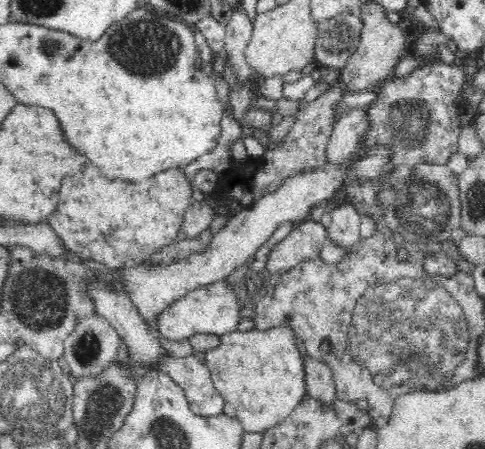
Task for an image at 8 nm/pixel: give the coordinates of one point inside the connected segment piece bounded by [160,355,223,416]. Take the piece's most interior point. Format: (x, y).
(191, 373)

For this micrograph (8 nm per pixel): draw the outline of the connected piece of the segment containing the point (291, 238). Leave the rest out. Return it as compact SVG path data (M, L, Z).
M306 218L295 224L293 229L280 241L266 258L270 273L289 268L306 260L320 256L324 241L328 238L327 228L322 223Z

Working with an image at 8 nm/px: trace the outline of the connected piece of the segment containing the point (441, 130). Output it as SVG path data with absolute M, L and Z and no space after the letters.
M434 61L420 62L414 72L402 80L390 79L379 85L377 90L381 97L368 108L371 116L371 129L362 138L359 149L363 149L366 145L372 146L376 142L389 142L397 144L395 160L392 163L406 163L411 166L423 161L439 165L446 164L451 154L457 152L459 115L454 103L465 92L466 81L463 67L462 63L457 62L454 65Z

